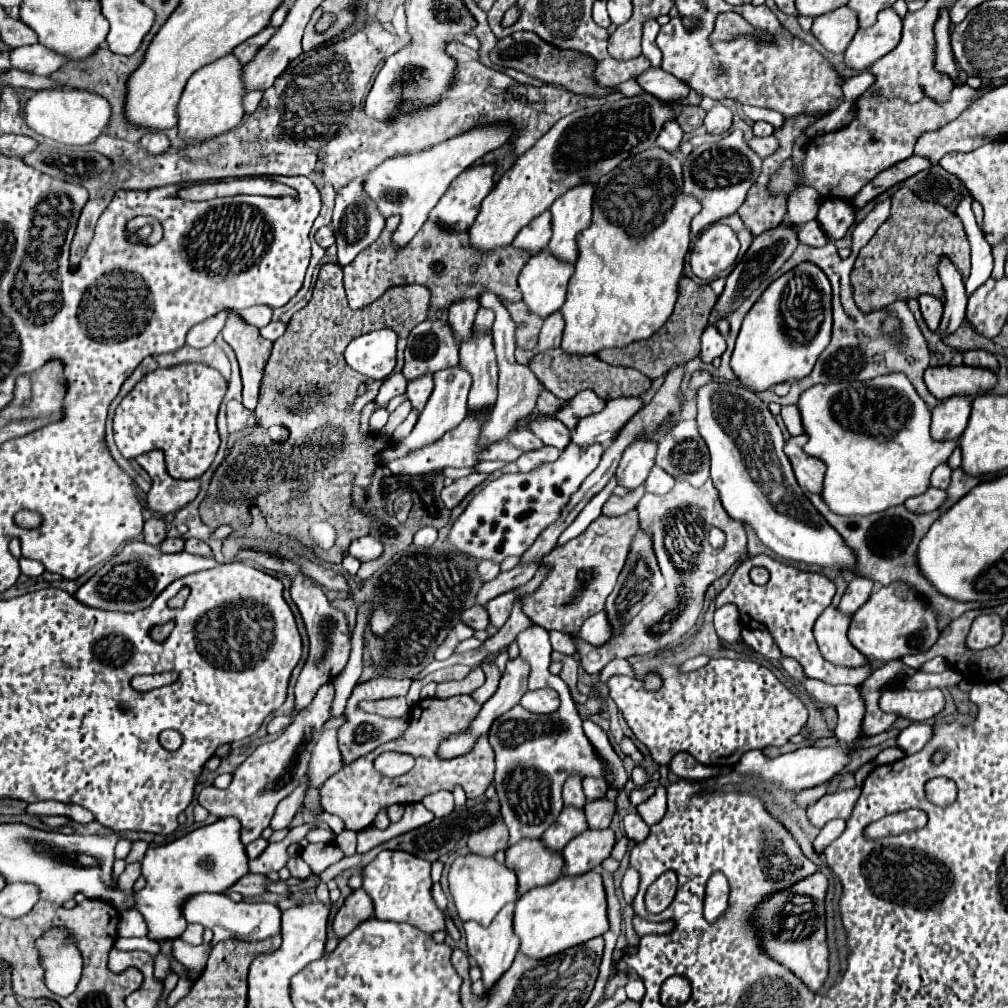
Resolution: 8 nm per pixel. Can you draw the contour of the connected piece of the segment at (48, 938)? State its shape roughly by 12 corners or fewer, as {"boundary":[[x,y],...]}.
{"boundary":[[55,927],[37,939],[45,983],[55,995],[78,984],[83,958]]}

